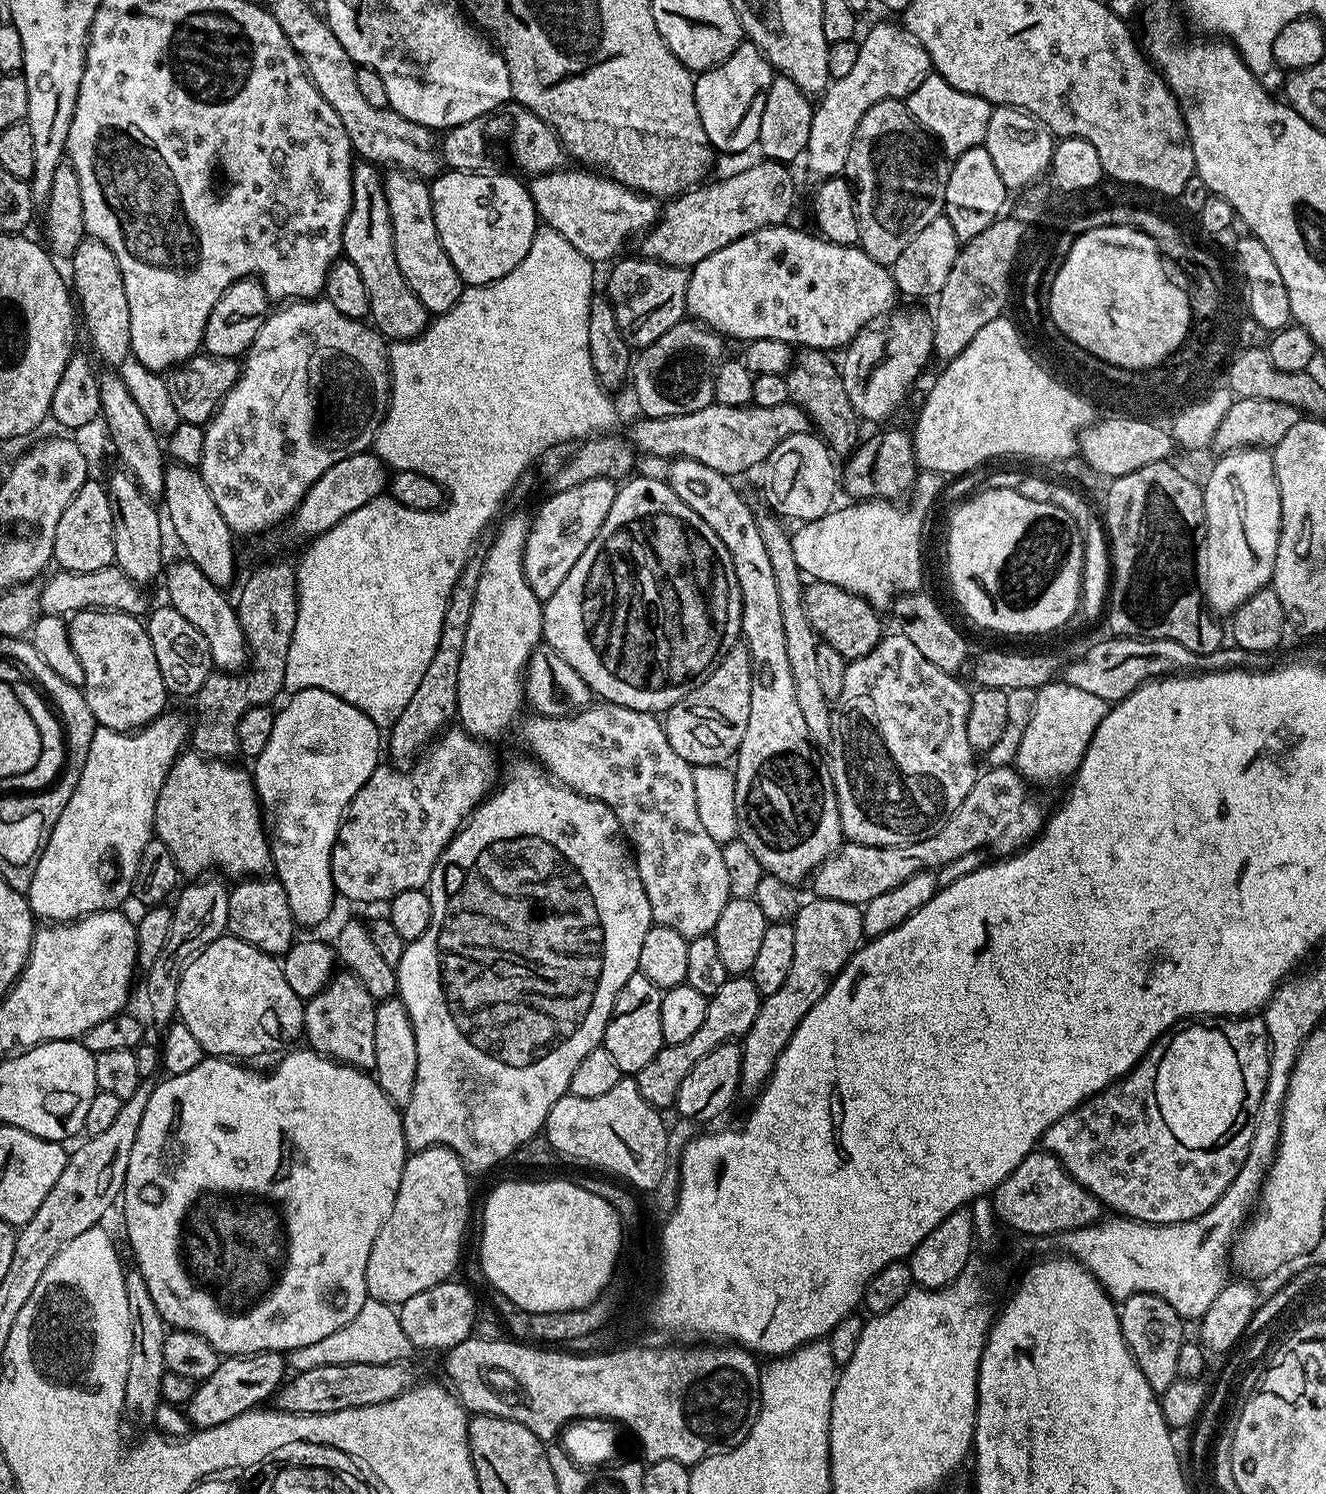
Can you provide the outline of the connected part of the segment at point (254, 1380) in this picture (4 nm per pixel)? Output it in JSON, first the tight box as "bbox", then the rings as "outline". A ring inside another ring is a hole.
{"bbox":[188,1352,286,1430],"outline":[[[253,1352],[251,1356],[221,1359],[218,1370],[214,1370],[210,1378],[199,1381],[194,1398],[188,1400],[189,1425],[196,1430],[222,1426],[222,1422],[230,1422],[230,1418],[259,1409],[263,1400],[271,1401],[286,1379],[284,1360],[286,1356],[283,1352]]]}

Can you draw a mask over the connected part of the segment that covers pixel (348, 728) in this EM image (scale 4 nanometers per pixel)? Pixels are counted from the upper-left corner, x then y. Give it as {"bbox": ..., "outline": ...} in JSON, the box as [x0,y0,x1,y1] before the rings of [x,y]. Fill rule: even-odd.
{"bbox":[250,688,382,928],"outline":[[[303,688],[287,698],[284,709],[276,712],[270,742],[266,742],[262,754],[254,757],[256,769],[251,769],[250,775],[256,785],[262,819],[270,837],[275,879],[280,881],[282,890],[286,890],[293,920],[297,925],[312,928],[331,914],[332,903],[338,900],[332,881],[332,847],[336,845],[340,822],[354,794],[358,794],[370,774],[381,767],[382,729],[365,712],[326,690]]]}

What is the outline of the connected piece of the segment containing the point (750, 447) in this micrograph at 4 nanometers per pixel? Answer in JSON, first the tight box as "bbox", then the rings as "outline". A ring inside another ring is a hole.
{"bbox":[632,402,809,478],"outline":[[[713,402],[702,410],[694,410],[694,414],[640,418],[632,428],[632,440],[641,448],[641,453],[649,456],[694,458],[694,462],[702,462],[702,466],[710,466],[710,470],[718,470],[724,476],[736,478],[739,472],[759,469],[771,456],[774,446],[782,442],[782,438],[790,438],[790,434],[802,434],[809,428],[808,415],[791,402],[769,408],[735,408]]]}

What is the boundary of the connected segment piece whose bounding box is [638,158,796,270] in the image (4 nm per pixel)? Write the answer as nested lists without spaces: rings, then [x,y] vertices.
[[[767,158],[761,161],[725,180],[701,183],[669,199],[656,223],[639,237],[639,255],[645,260],[657,260],[688,270],[693,264],[702,262],[702,258],[710,258],[710,254],[730,246],[730,242],[746,234],[785,223],[796,200],[796,184],[788,173],[789,165]]]

